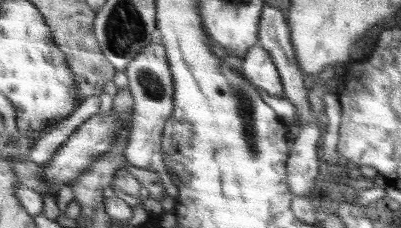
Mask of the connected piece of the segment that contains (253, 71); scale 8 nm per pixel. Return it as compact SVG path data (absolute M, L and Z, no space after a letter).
M260 46L249 49L244 57L241 71L244 77L273 97L282 97L284 88L279 76L278 69L275 68L268 51Z

